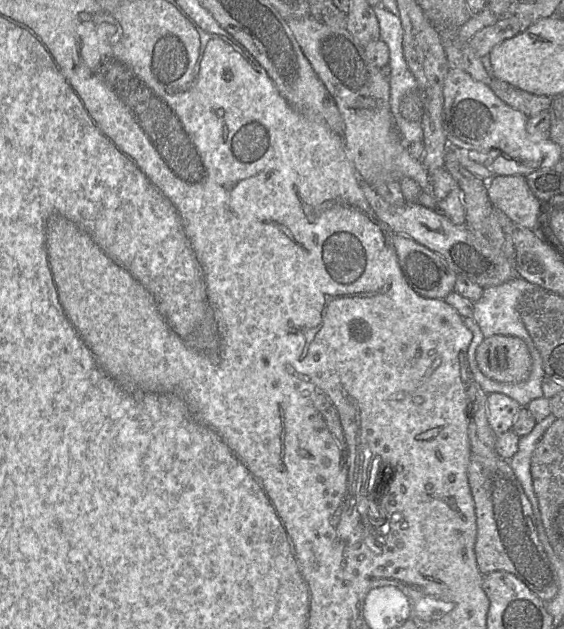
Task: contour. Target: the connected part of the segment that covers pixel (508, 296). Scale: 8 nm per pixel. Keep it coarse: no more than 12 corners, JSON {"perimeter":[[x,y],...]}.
{"perimeter":[[520,277],[484,288],[472,315],[484,337],[535,346],[519,301],[540,288]]}

